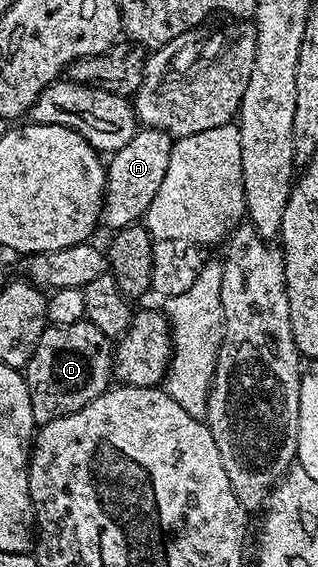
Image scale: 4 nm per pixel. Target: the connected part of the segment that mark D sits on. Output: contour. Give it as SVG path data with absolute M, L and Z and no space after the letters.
M88 320L67 324L66 326L46 325L43 336L39 336L39 344L35 344L35 356L24 368L25 383L31 396L31 412L34 423L38 427L43 427L51 420L67 416L71 412L79 412L91 400L98 398L100 394L110 389L113 377L113 352L114 347L111 340L95 324Z

